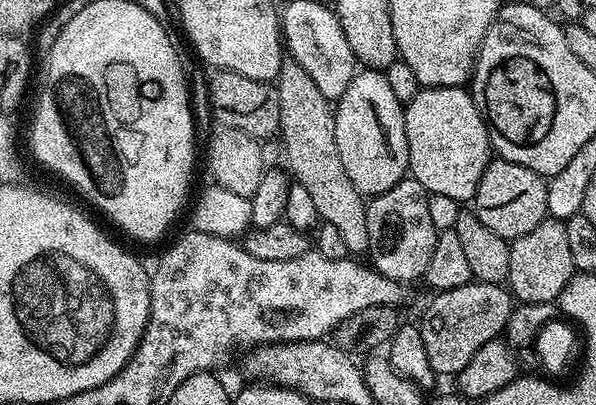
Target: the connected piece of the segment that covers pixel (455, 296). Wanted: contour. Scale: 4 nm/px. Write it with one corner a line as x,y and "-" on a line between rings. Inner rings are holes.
475,281
431,297
432,304
425,309
424,316
418,319
422,345
426,345
426,358
430,360
430,369
437,376
455,377
462,369
466,369
466,365
470,365
470,357
474,357
482,345
500,339
505,334
514,299
501,284

